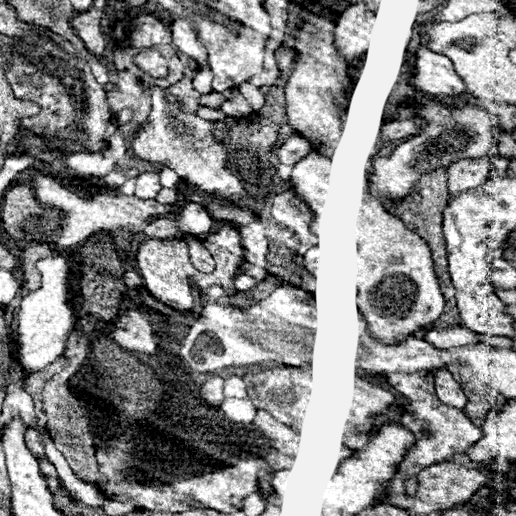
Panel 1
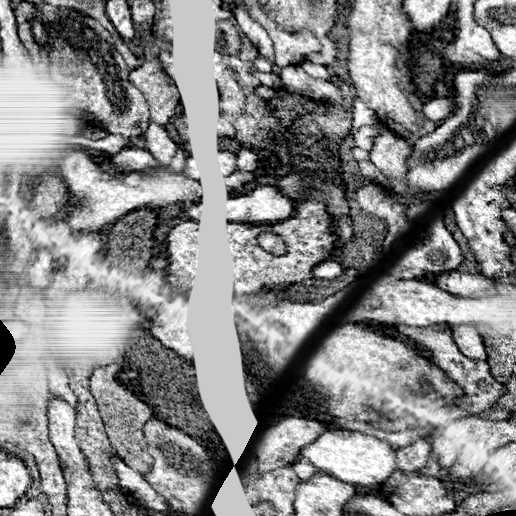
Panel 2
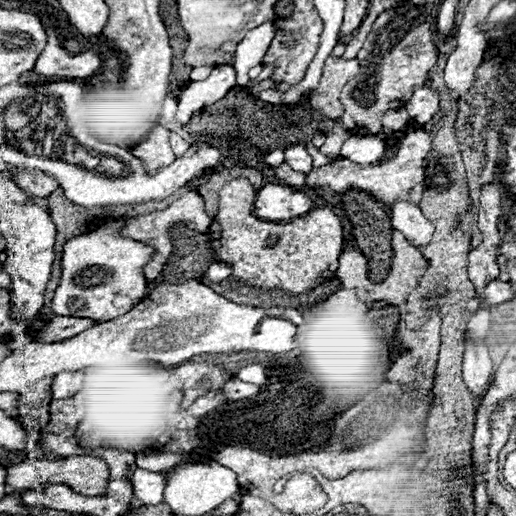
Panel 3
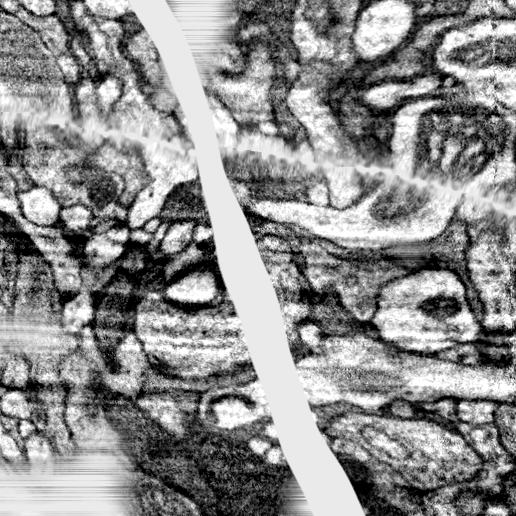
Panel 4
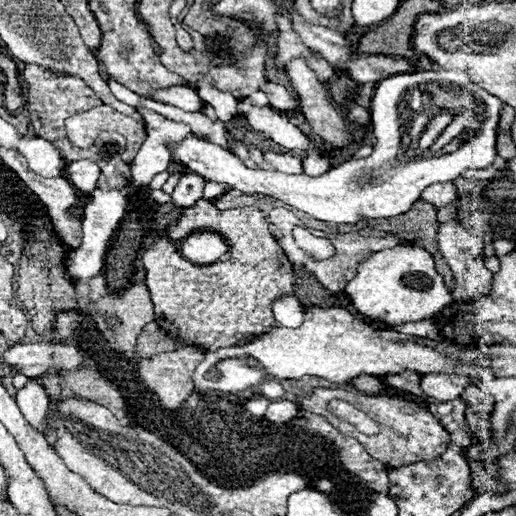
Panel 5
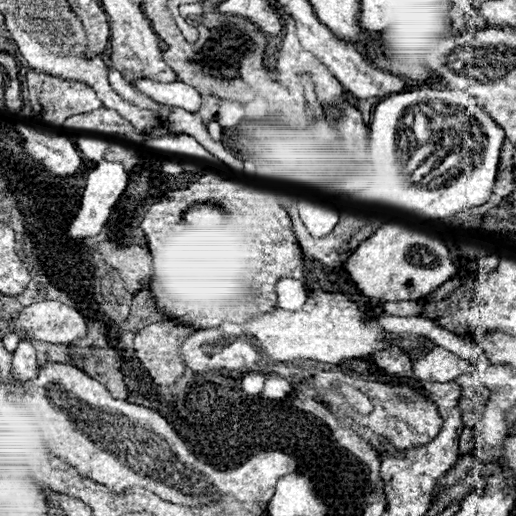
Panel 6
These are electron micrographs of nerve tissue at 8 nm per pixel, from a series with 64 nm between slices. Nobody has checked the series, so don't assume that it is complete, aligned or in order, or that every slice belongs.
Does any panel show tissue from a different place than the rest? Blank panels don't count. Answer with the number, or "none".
none

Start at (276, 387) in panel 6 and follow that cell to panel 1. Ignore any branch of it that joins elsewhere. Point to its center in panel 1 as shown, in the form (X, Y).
(242, 411)

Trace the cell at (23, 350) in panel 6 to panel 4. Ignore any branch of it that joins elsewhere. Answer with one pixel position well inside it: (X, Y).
(41, 456)

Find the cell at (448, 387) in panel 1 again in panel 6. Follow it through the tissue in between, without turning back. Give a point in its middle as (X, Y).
(439, 366)

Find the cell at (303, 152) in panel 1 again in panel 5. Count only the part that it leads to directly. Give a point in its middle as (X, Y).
(291, 165)

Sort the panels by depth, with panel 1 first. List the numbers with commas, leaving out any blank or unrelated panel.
1, 2, 3, 4, 5, 6

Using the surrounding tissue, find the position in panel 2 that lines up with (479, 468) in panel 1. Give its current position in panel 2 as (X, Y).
(497, 424)

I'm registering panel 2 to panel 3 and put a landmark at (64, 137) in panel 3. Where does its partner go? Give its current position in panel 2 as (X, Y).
(472, 121)

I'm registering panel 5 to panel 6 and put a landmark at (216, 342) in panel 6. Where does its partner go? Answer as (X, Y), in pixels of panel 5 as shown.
(220, 371)

